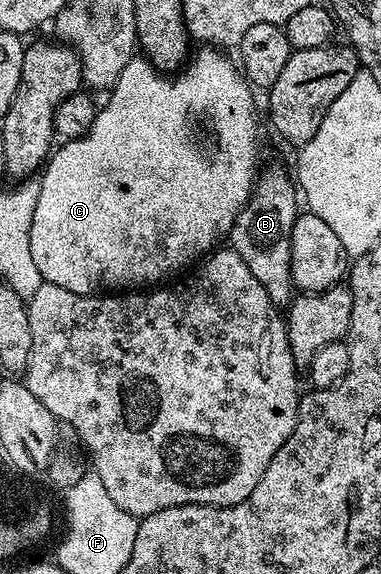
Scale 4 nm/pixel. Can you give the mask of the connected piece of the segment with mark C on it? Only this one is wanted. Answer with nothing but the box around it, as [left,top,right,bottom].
[32,46,262,296]

